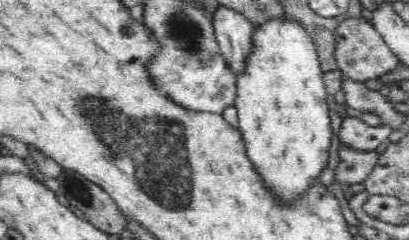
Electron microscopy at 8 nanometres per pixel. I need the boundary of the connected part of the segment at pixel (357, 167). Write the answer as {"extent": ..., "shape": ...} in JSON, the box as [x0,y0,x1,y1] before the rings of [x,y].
{"extent":[336,144,377,183],"shape":[[[344,144],[340,146],[340,163],[336,169],[336,180],[340,183],[363,183],[377,165],[376,152],[356,154]]]}

